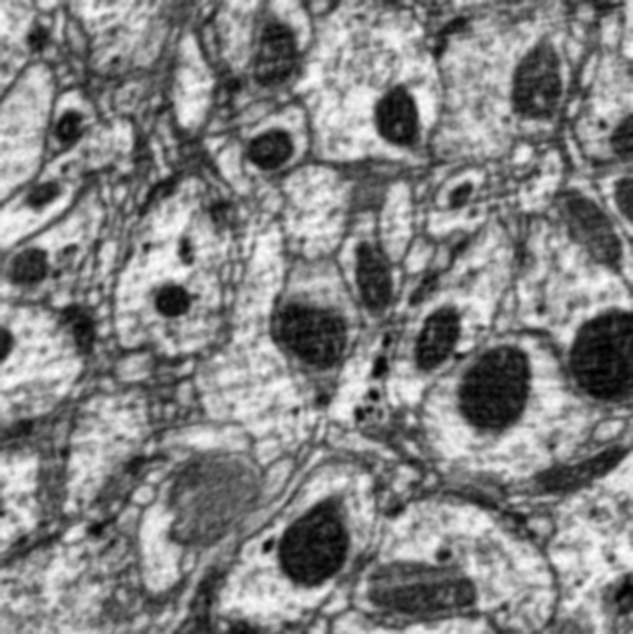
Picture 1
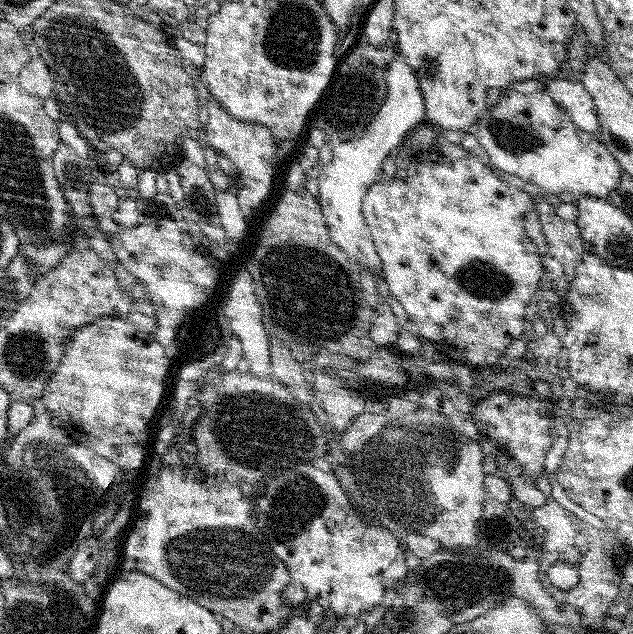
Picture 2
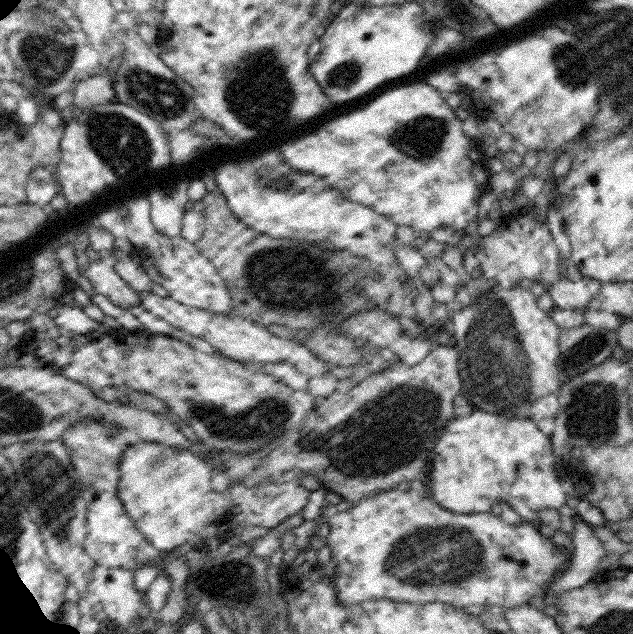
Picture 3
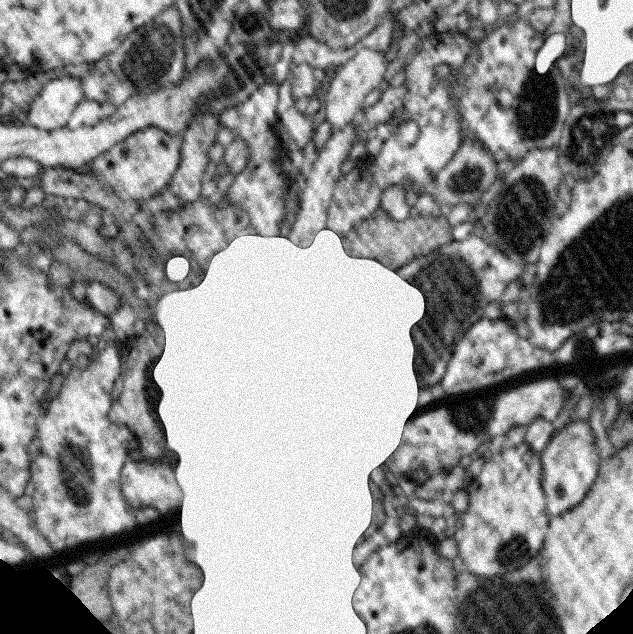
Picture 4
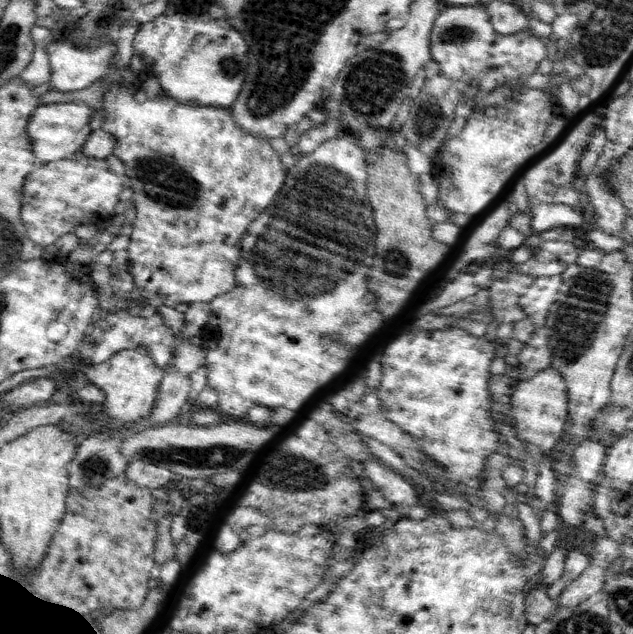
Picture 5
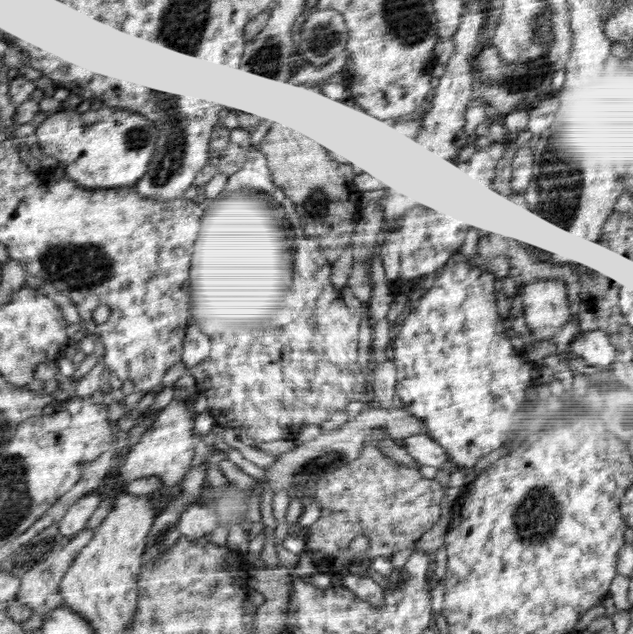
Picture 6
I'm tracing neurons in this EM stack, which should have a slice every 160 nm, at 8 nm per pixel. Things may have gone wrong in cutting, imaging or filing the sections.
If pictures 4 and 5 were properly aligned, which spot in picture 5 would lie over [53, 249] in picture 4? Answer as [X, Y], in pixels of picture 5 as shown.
[476, 541]

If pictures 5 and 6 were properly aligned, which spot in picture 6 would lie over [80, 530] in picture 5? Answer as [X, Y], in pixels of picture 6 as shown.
[162, 624]

